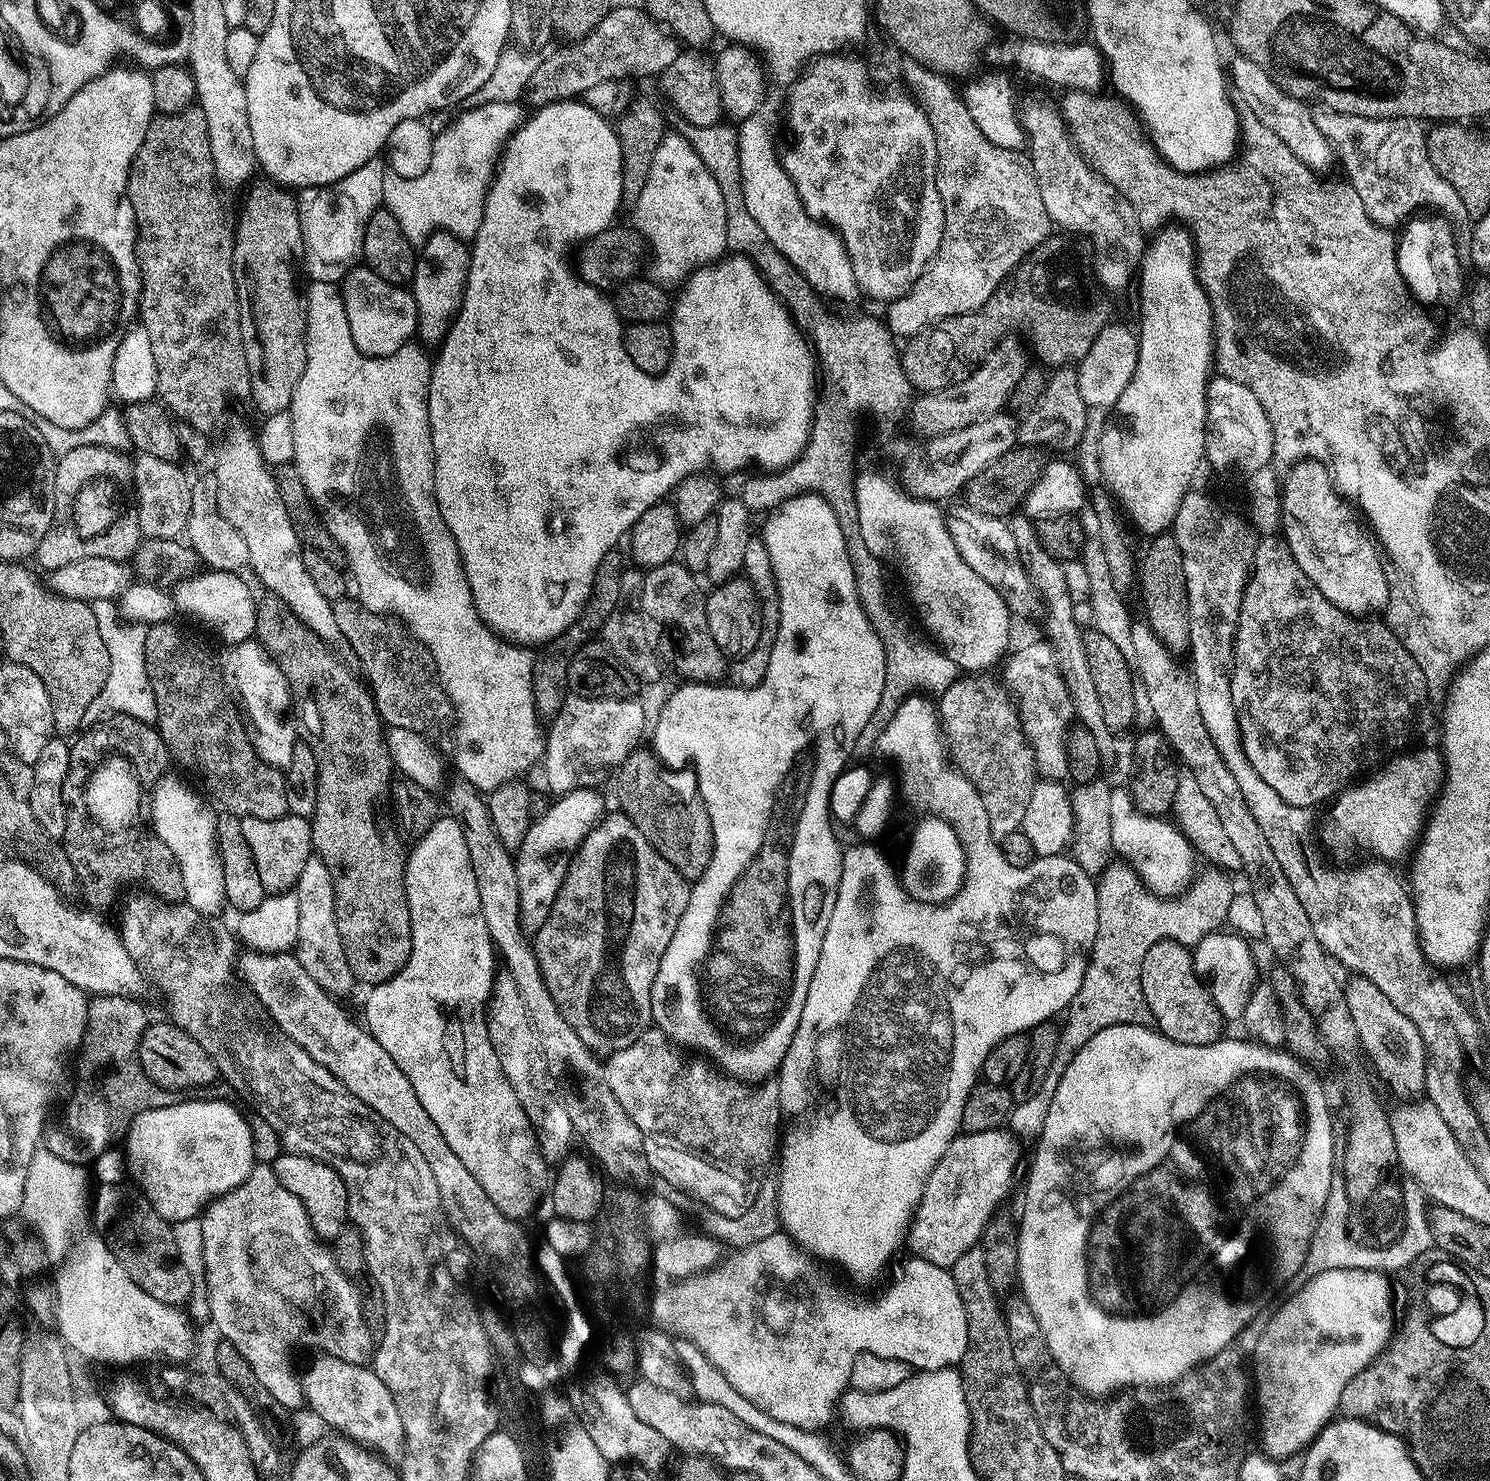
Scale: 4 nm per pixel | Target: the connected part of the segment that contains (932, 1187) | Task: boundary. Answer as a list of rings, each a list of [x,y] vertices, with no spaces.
[[[970,1132],[967,1134],[957,1134],[950,1142],[950,1146],[946,1150],[946,1154],[942,1154],[942,1158],[934,1166],[934,1170],[926,1178],[924,1189],[922,1190],[922,1198],[920,1205],[917,1206],[916,1211],[912,1213],[912,1222],[908,1225],[906,1233],[907,1247],[912,1247],[911,1255],[917,1260],[925,1260],[934,1266],[942,1266],[943,1268],[951,1269],[954,1262],[958,1262],[958,1258],[962,1258],[962,1254],[966,1254],[966,1250],[977,1247],[980,1243],[980,1235],[986,1226],[989,1217],[996,1212],[997,1208],[1005,1203],[1004,1199],[1008,1196],[1008,1187],[1012,1184],[1012,1172],[1008,1169],[1008,1156],[1004,1153],[1002,1145],[996,1141],[997,1137],[991,1132]]]

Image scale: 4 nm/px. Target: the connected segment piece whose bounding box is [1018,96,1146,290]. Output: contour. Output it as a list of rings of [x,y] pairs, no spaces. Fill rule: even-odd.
[[[1028,96],[1024,101],[1019,101],[1018,115],[1024,129],[1026,152],[1036,165],[1040,190],[1049,212],[1061,224],[1079,229],[1082,236],[1090,241],[1096,279],[1105,289],[1124,288],[1131,280],[1133,283],[1134,273],[1144,258],[1146,247],[1146,232],[1140,227],[1134,206],[1084,160],[1056,100]]]

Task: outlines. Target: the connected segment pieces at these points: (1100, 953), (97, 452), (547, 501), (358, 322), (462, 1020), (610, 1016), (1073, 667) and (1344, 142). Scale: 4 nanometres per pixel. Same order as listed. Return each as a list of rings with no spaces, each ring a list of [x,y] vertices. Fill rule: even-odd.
[[[1120,862],[1111,863],[1105,869],[1099,877],[1096,893],[1098,934],[1094,938],[1082,986],[1069,1002],[1063,1017],[1065,1020],[1060,1028],[1058,1054],[1054,1054],[1054,1062],[1050,1062],[1050,1070],[1046,1078],[1042,1078],[1042,1086],[1038,1086],[1038,1090],[1034,1090],[1028,1100],[1019,1101],[1012,1109],[1010,1128],[1029,1142],[1039,1138],[1042,1126],[1046,1126],[1046,1114],[1050,1114],[1054,1090],[1062,1074],[1066,1074],[1070,1058],[1074,1058],[1074,1054],[1078,1054],[1078,1050],[1082,1050],[1082,1046],[1086,1046],[1086,1042],[1090,1042],[1098,1030],[1119,1024],[1148,1026],[1153,1023],[1146,998],[1140,989],[1140,967],[1142,958],[1146,958],[1146,950],[1156,944],[1156,936],[1164,940],[1164,932],[1172,932],[1172,916],[1176,916],[1176,912],[1164,912],[1159,901],[1145,890],[1132,869]]]
[[[80,446],[78,449],[70,450],[69,453],[61,455],[57,459],[57,477],[54,483],[54,494],[56,495],[56,509],[50,530],[46,530],[46,538],[38,546],[34,560],[45,568],[45,573],[51,574],[62,566],[70,566],[70,562],[78,562],[78,558],[110,558],[128,562],[133,559],[138,550],[142,537],[140,534],[140,514],[135,512],[132,516],[124,518],[116,526],[116,536],[112,538],[100,538],[94,542],[78,542],[76,538],[76,520],[66,520],[66,518],[76,518],[76,504],[82,494],[84,482],[88,476],[100,474],[100,472],[134,472],[134,462],[126,462],[126,454],[118,449],[110,449],[106,446]]]
[[[579,99],[559,100],[557,104],[548,104],[544,108],[535,109],[525,119],[524,123],[513,132],[509,137],[508,143],[504,145],[500,159],[496,165],[496,172],[492,175],[492,182],[488,185],[488,192],[484,195],[484,209],[482,210],[482,220],[476,231],[476,236],[470,242],[470,270],[468,271],[468,281],[466,282],[466,290],[464,297],[460,303],[460,309],[456,311],[456,318],[448,328],[448,333],[444,335],[444,339],[438,345],[440,353],[434,356],[432,360],[432,377],[430,378],[430,390],[428,391],[428,413],[430,414],[430,434],[434,442],[434,494],[438,502],[438,510],[442,514],[442,522],[446,522],[446,526],[450,530],[450,534],[454,538],[454,542],[460,551],[460,561],[464,567],[466,574],[466,582],[470,586],[470,594],[474,598],[474,604],[478,610],[480,617],[484,619],[485,624],[496,633],[497,636],[514,644],[521,646],[543,646],[548,641],[558,638],[558,634],[562,634],[569,628],[578,618],[578,614],[586,606],[586,602],[590,598],[590,590],[594,586],[594,570],[598,570],[598,562],[602,562],[602,558],[606,553],[613,551],[617,547],[616,544],[620,539],[627,537],[632,531],[634,522],[638,522],[638,518],[642,518],[642,514],[646,514],[646,510],[650,510],[650,506],[661,503],[665,499],[664,496],[673,491],[677,484],[681,484],[688,476],[695,476],[703,473],[707,464],[713,464],[722,472],[736,472],[739,468],[748,468],[751,464],[757,464],[760,470],[779,470],[793,464],[802,454],[802,450],[808,441],[808,435],[812,429],[812,409],[816,406],[816,398],[818,395],[818,365],[814,359],[814,353],[805,340],[803,333],[797,328],[795,321],[792,319],[787,307],[781,302],[780,298],[768,287],[764,277],[748,260],[737,260],[738,262],[721,261],[716,265],[709,266],[703,270],[697,271],[695,275],[687,281],[684,293],[681,294],[680,300],[675,301],[674,307],[670,313],[670,327],[672,330],[672,362],[670,366],[659,377],[648,376],[642,370],[638,370],[638,366],[634,366],[634,362],[630,362],[630,354],[626,354],[624,349],[624,329],[625,325],[620,319],[620,313],[616,310],[616,305],[611,299],[608,300],[603,291],[595,288],[594,285],[588,284],[578,275],[577,269],[568,261],[568,255],[572,252],[572,244],[583,245],[589,238],[596,237],[600,232],[605,232],[607,228],[613,227],[617,223],[616,215],[622,209],[622,146],[616,137],[616,129],[610,123],[609,117],[603,112],[594,110],[587,102],[581,102]]]
[[[357,266],[355,268],[351,268],[348,271],[347,276],[344,277],[342,281],[342,291],[344,294],[344,305],[346,306],[346,322],[350,322],[350,338],[354,338],[354,342],[359,344],[361,349],[368,350],[371,344],[392,344],[388,346],[399,346],[401,344],[407,344],[409,341],[413,339],[417,335],[416,331],[416,304],[412,301],[411,291],[407,287],[391,284],[390,282],[386,282],[379,276],[376,272],[371,272],[367,266]]]
[[[441,815],[440,819],[434,822],[434,826],[430,826],[430,830],[426,830],[426,834],[419,837],[413,844],[416,845],[413,848],[411,845],[404,861],[404,885],[406,886],[406,898],[410,906],[410,922],[412,923],[410,958],[406,962],[406,966],[402,966],[402,970],[398,974],[394,974],[394,978],[367,989],[368,997],[364,1000],[365,1021],[363,1020],[363,1023],[366,1025],[367,1032],[377,1040],[379,1046],[382,1046],[382,1050],[386,1050],[387,1054],[390,1054],[390,1058],[397,1063],[398,1069],[402,1070],[402,1074],[409,1079],[418,1102],[422,1102],[422,1110],[426,1110],[426,1114],[430,1114],[434,1126],[438,1126],[442,1138],[446,1138],[446,1146],[450,1146],[450,1150],[454,1150],[454,1154],[458,1154],[458,1162],[462,1162],[462,1166],[466,1166],[466,1170],[470,1170],[470,1174],[474,1174],[474,1178],[478,1178],[478,1186],[482,1186],[482,1190],[486,1190],[486,1198],[490,1198],[490,1202],[494,1202],[494,1206],[498,1206],[498,1210],[502,1210],[502,1214],[506,1214],[510,1219],[523,1221],[524,1216],[530,1215],[532,1207],[540,1200],[540,1171],[545,1171],[546,1165],[537,1151],[536,1134],[532,1131],[532,1123],[526,1118],[506,1074],[502,1074],[498,1054],[494,1054],[494,1046],[490,1046],[486,1005],[492,998],[492,981],[498,975],[498,969],[496,969],[496,964],[498,968],[498,953],[492,939],[488,937],[486,918],[482,918],[480,899],[478,898],[478,882],[474,882],[474,866],[470,862],[470,850],[466,850],[464,825],[455,815]]]
[[[607,815],[584,840],[558,890],[558,898],[554,898],[554,906],[546,922],[542,922],[542,926],[534,933],[534,939],[531,941],[538,958],[538,966],[542,970],[542,978],[546,982],[546,990],[550,990],[550,998],[554,998],[554,1006],[558,1006],[562,1018],[566,1018],[570,1030],[574,1030],[574,1034],[578,1034],[578,1038],[582,1038],[587,1048],[600,1058],[613,1056],[618,1050],[626,1050],[626,1046],[633,1044],[653,1023],[654,978],[658,974],[658,966],[662,966],[662,954],[666,954],[666,946],[670,946],[670,938],[674,938],[674,930],[678,930],[678,922],[682,922],[682,914],[686,914],[686,902],[690,895],[689,881],[684,880],[678,874],[678,870],[670,866],[670,862],[663,860],[650,846],[650,842],[642,838],[642,834],[638,834],[634,822],[630,822],[630,818],[626,815],[615,815]]]
[[[1013,514],[1007,517],[1006,523],[1010,535],[1014,537],[1014,543],[1018,545],[1020,555],[1024,557],[1024,566],[1028,570],[1028,577],[1032,579],[1032,585],[1040,593],[1043,611],[1045,613],[1048,611],[1048,636],[1046,636],[1046,640],[1047,643],[1052,645],[1052,651],[1056,654],[1060,673],[1072,695],[1077,717],[1083,727],[1090,729],[1096,737],[1103,737],[1108,732],[1108,727],[1106,722],[1102,722],[1102,706],[1098,702],[1098,690],[1094,687],[1094,677],[1090,675],[1086,636],[1085,633],[1080,633],[1080,628],[1076,625],[1076,612],[1072,609],[1072,592],[1068,589],[1068,576],[1064,573],[1065,565],[1061,561],[1055,560],[1046,550],[1046,546],[1040,544],[1040,538],[1036,533],[1036,526],[1032,517],[1025,514]]]
[[[1320,106],[1312,113],[1314,126],[1322,130],[1322,134],[1330,142],[1335,159],[1340,160],[1344,167],[1343,175],[1347,183],[1362,198],[1362,206],[1366,206],[1366,214],[1372,221],[1382,228],[1395,229],[1403,225],[1423,204],[1433,204],[1433,209],[1443,210],[1443,213],[1454,222],[1465,219],[1466,213],[1462,206],[1462,198],[1458,198],[1458,190],[1434,170],[1426,150],[1426,128],[1421,121],[1394,118],[1362,118],[1361,116],[1343,116],[1341,112],[1331,112],[1329,108]]]

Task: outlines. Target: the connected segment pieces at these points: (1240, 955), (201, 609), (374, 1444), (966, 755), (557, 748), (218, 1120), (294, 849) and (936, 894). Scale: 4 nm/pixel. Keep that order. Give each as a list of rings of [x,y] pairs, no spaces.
[[[1224,930],[1211,932],[1194,947],[1192,966],[1201,981],[1206,982],[1208,994],[1221,1017],[1225,1021],[1243,1021],[1246,1001],[1258,983],[1258,971],[1252,961],[1249,941]]]
[[[209,571],[200,577],[182,581],[175,585],[174,595],[179,609],[197,616],[204,624],[209,624],[222,639],[225,645],[231,646],[250,640],[256,634],[256,602],[248,584],[235,572]]]
[[[324,1354],[319,1358],[321,1360],[314,1361],[308,1373],[302,1376],[307,1407],[312,1407],[317,1418],[325,1420],[333,1433],[385,1461],[399,1461],[405,1453],[402,1418],[398,1418],[398,1406],[390,1390],[386,1390],[386,1382],[378,1378],[375,1370],[360,1372],[358,1365],[348,1360],[338,1360],[337,1355]]]
[[[960,674],[938,696],[940,721],[951,759],[978,790],[982,806],[986,806],[986,818],[990,818],[990,834],[997,842],[1006,834],[1023,829],[1026,806],[1038,779],[1034,750],[1024,733],[1017,701],[1001,684],[992,674]]]
[[[569,695],[565,698],[565,700],[562,702],[562,706],[559,708],[558,711],[556,711],[555,716],[551,717],[550,723],[552,724],[549,726],[547,725],[546,728],[546,739],[544,741],[544,755],[542,757],[542,769],[544,768],[544,780],[546,783],[548,783],[548,788],[550,791],[552,791],[552,794],[563,794],[566,792],[573,792],[574,790],[582,790],[583,788],[595,788],[595,789],[599,789],[601,787],[600,783],[603,782],[604,779],[607,778],[608,775],[613,773],[615,773],[617,771],[617,769],[619,769],[620,765],[624,763],[625,760],[628,759],[629,756],[633,755],[634,752],[634,748],[632,748],[632,746],[635,744],[636,739],[639,738],[640,735],[643,734],[645,735],[646,732],[646,724],[645,724],[645,728],[644,728],[644,708],[642,705],[639,704],[639,699],[633,698],[630,700],[599,700],[598,698],[582,698],[581,696],[574,696],[574,695]]]
[[[190,1099],[138,1114],[126,1137],[127,1171],[140,1183],[139,1191],[152,1203],[152,1209],[169,1222],[197,1219],[213,1200],[246,1182],[250,1170],[256,1165],[248,1116],[224,1100]]]
[[[291,814],[277,820],[241,816],[240,825],[242,838],[246,838],[250,854],[254,854],[254,866],[258,868],[258,879],[262,882],[264,893],[280,896],[283,892],[293,891],[302,874],[302,866],[306,866],[306,862],[314,854],[310,821]]]
[[[931,815],[923,817],[912,832],[904,866],[900,868],[903,889],[920,903],[938,906],[952,900],[962,874],[962,854],[952,830],[936,822]]]

